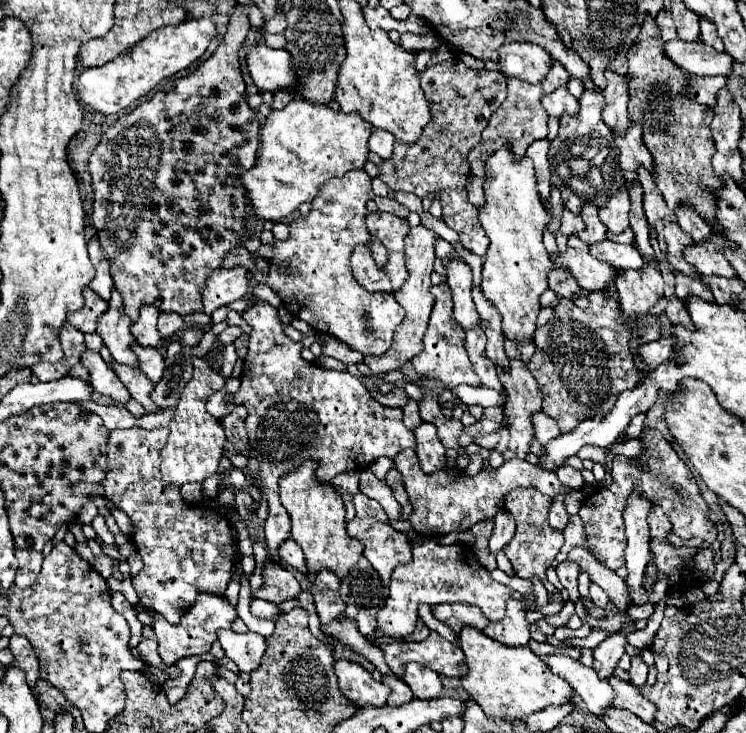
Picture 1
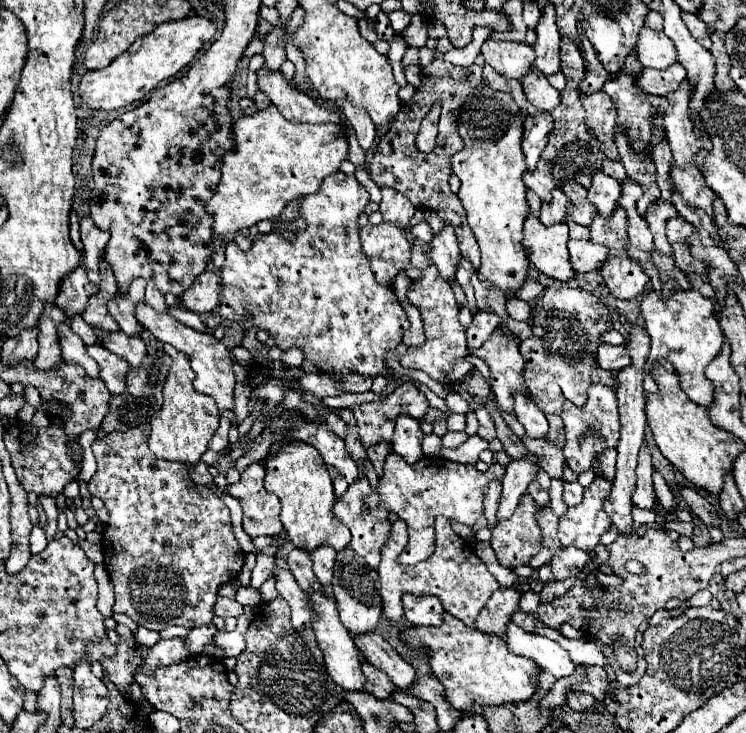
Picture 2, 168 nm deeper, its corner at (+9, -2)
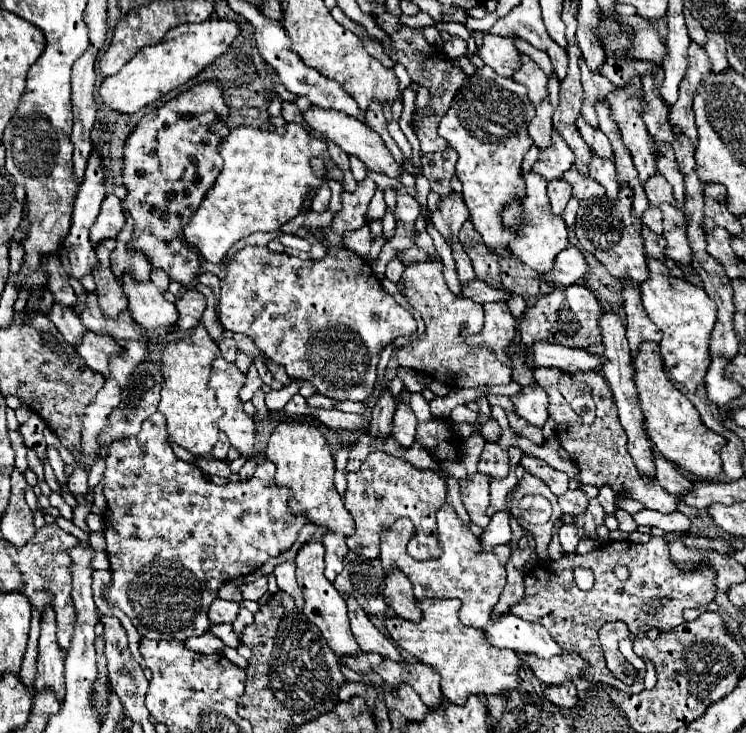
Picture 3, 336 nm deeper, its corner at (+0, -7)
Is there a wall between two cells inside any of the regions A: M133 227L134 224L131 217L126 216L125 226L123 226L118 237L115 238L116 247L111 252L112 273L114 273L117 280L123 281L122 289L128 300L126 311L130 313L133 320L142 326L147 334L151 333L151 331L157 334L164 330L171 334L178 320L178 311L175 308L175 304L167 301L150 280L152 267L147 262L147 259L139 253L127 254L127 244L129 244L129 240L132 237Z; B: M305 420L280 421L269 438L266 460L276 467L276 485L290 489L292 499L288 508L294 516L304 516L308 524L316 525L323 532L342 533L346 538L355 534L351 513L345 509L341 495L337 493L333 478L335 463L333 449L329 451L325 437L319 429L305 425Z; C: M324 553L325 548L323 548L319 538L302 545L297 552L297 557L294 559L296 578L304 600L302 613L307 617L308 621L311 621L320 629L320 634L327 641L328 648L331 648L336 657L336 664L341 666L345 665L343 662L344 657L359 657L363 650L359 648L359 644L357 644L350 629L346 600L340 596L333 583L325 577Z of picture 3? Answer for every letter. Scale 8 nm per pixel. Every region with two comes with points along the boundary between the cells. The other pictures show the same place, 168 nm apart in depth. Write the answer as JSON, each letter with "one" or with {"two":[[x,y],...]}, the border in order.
{"A":{"two":[[123,280],[127,273],[137,281],[150,280]]},"B":"one","C":"one"}

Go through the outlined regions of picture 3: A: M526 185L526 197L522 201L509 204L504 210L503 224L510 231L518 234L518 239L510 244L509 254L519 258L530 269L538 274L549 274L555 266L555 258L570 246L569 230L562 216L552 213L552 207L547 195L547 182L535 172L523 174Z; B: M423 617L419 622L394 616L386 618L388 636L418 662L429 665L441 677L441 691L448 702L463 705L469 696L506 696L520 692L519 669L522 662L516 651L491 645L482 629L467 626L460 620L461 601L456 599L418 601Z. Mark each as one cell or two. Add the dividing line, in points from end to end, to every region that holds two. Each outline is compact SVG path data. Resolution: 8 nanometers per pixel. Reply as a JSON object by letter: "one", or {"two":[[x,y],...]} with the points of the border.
{"A":"one","B":"one"}

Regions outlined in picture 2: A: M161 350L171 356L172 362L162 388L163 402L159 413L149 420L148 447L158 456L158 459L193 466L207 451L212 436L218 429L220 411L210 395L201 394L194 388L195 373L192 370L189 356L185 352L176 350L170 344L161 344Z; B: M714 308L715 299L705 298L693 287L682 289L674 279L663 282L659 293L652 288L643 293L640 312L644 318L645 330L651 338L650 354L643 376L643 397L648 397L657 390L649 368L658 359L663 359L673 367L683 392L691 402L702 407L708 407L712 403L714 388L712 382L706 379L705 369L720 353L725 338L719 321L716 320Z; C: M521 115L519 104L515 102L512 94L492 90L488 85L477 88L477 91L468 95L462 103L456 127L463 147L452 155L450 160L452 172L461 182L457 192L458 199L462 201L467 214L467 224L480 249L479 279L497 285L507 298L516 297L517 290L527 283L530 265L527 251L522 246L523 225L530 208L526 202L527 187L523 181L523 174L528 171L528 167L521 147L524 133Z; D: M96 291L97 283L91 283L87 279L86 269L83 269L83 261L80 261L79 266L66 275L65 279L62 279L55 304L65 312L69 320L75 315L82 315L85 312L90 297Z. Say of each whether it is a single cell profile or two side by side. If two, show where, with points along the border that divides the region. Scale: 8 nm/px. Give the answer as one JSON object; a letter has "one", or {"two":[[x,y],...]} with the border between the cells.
{"A":"one","B":"one","C":"one","D":"one"}

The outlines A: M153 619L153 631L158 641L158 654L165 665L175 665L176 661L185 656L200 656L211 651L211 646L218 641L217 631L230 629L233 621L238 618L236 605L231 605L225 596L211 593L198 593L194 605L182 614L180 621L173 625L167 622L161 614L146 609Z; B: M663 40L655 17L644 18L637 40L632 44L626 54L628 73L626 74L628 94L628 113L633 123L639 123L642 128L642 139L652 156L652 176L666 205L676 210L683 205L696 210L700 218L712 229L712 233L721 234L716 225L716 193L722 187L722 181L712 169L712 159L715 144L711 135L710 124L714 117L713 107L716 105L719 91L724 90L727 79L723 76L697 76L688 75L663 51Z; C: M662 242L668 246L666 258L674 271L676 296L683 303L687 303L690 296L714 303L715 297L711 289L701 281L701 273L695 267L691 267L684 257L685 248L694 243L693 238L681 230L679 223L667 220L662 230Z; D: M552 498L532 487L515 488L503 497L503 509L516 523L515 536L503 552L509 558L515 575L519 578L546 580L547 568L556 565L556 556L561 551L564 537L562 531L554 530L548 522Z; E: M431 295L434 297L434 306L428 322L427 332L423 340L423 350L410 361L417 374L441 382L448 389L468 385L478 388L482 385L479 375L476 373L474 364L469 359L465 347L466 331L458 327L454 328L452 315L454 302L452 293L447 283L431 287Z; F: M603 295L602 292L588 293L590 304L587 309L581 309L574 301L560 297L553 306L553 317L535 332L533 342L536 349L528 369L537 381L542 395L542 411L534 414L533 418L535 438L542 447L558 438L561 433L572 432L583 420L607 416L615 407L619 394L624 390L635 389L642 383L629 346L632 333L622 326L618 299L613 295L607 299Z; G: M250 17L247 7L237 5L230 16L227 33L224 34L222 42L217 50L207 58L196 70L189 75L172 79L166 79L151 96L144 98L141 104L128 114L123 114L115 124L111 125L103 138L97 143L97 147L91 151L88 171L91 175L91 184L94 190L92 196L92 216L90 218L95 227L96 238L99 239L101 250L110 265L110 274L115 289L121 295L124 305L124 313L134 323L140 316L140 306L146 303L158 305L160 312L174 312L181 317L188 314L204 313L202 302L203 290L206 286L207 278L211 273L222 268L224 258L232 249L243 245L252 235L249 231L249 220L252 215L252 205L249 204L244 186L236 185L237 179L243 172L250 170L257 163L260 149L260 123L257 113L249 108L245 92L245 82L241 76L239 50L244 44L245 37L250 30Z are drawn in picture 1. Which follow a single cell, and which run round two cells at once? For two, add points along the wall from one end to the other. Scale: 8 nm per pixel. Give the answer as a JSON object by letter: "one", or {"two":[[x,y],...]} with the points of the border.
{"A":"one","B":{"two":[[691,76],[687,92],[700,103],[712,107]]},"C":{"two":[[674,271],[681,271],[690,277],[700,280]]},"D":"one","E":"one","F":{"two":[[542,412],[548,415],[562,432]]},"G":"one"}

